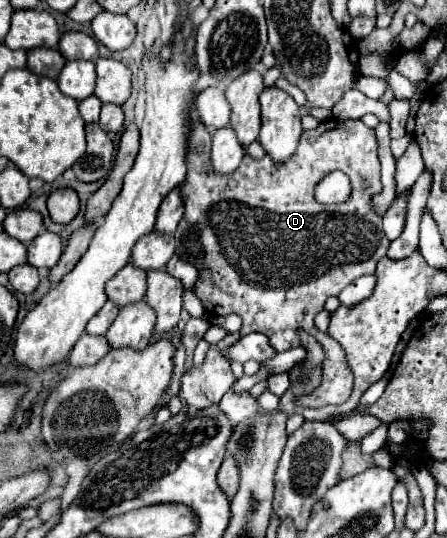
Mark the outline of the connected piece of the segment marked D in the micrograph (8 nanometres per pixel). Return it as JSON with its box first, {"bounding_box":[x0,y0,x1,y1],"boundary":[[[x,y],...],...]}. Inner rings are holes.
{"bounding_box":[175,117,389,353],"boundary":[[[193,117],[191,153],[187,157],[187,179],[183,181],[185,215],[175,231],[177,255],[197,267],[201,279],[195,293],[209,315],[235,313],[243,319],[241,335],[253,331],[265,333],[271,347],[281,353],[299,347],[297,329],[303,327],[313,337],[319,335],[313,319],[323,311],[325,299],[339,295],[351,281],[375,273],[375,265],[385,257],[389,239],[383,233],[381,217],[373,209],[371,195],[381,193],[380,162],[377,157],[375,131],[361,119],[327,119],[313,131],[303,131],[299,149],[287,165],[275,167],[269,157],[253,161],[249,155],[229,173],[217,173],[211,163],[211,135]],[[331,171],[343,171],[351,179],[351,195],[343,203],[323,205],[315,201],[317,183]]]}

